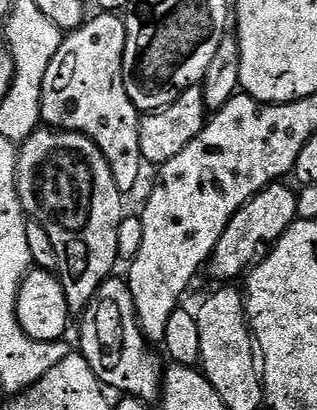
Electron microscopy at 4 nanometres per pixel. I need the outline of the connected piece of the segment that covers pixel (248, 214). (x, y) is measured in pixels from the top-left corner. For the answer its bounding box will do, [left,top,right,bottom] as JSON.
[207,183,298,283]

